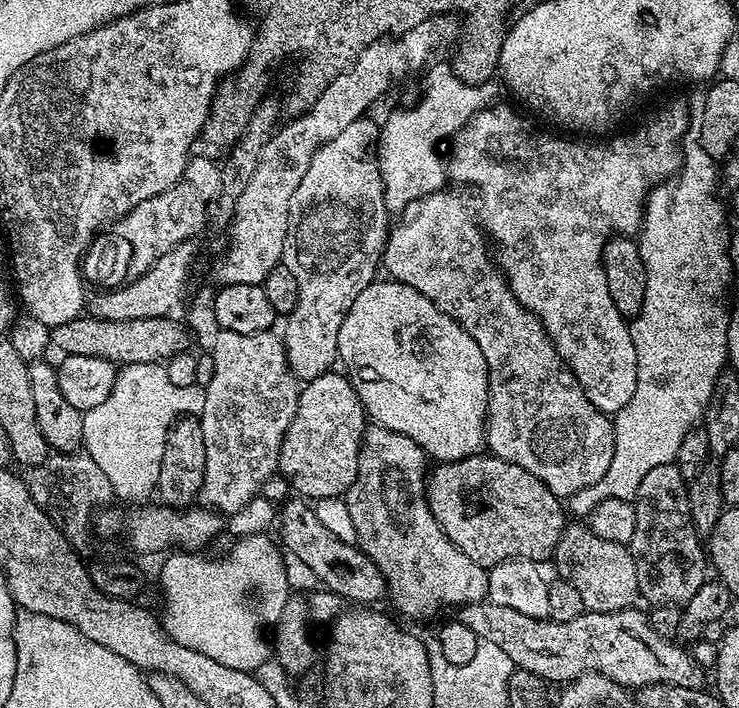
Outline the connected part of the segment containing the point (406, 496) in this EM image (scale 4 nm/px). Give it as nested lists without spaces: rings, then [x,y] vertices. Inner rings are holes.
[[[379,426],[365,427],[358,474],[346,493],[348,520],[356,531],[355,543],[375,562],[390,596],[392,592],[393,606],[412,620],[428,620],[443,608],[459,610],[466,604],[479,604],[488,595],[487,571],[478,562],[462,554],[454,542],[450,542],[430,510],[426,491],[429,464],[429,457],[421,450],[420,444],[414,442],[414,438]]]

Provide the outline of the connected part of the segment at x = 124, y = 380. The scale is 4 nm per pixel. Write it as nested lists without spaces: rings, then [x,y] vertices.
[[[126,364],[117,371],[114,390],[110,390],[110,398],[102,402],[102,406],[94,406],[94,410],[84,413],[82,418],[83,451],[94,458],[94,463],[106,474],[106,482],[110,482],[113,497],[119,500],[136,500],[132,502],[148,502],[153,499],[159,482],[159,468],[163,462],[163,450],[167,442],[168,431],[181,417],[199,417],[206,403],[205,389],[194,386],[174,386],[166,374],[164,364]]]

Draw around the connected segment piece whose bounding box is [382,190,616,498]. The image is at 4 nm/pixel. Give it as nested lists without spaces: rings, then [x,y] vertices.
[[[448,191],[419,196],[403,208],[399,213],[400,221],[391,225],[388,241],[384,244],[383,271],[388,271],[385,273],[400,284],[426,294],[442,314],[450,314],[450,318],[478,342],[478,350],[482,350],[482,358],[486,358],[488,367],[487,451],[506,462],[522,466],[522,470],[530,470],[530,474],[541,480],[555,496],[567,498],[578,494],[580,490],[586,490],[586,486],[594,486],[594,482],[610,470],[616,438],[613,421],[609,413],[598,411],[590,398],[586,398],[572,371],[556,355],[556,345],[544,335],[542,322],[514,298],[508,277],[494,259],[473,209],[471,212],[462,197]]]

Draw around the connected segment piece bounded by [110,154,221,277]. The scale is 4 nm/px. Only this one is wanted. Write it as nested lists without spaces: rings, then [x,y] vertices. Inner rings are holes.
[[[196,154],[189,159],[182,178],[170,190],[158,194],[154,198],[146,198],[146,202],[138,202],[134,210],[130,210],[111,225],[110,231],[128,247],[132,255],[133,277],[146,274],[174,246],[192,240],[199,228],[208,223],[208,208],[220,193],[221,165],[215,159],[204,154]]]

